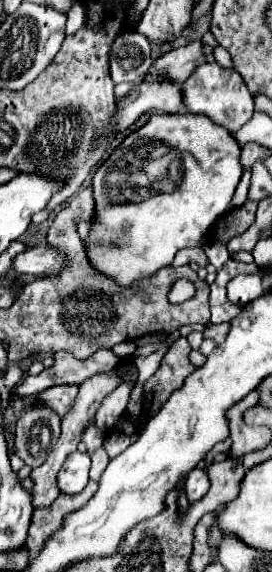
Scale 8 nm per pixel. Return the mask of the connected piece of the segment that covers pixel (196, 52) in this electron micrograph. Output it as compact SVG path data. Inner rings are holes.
M195 39L187 43L185 47L171 49L169 53L161 55L149 75L145 79L155 79L155 75L167 75L169 79L175 79L175 83L183 83L185 79L191 77L195 67L205 63L205 53L203 53L203 41Z

